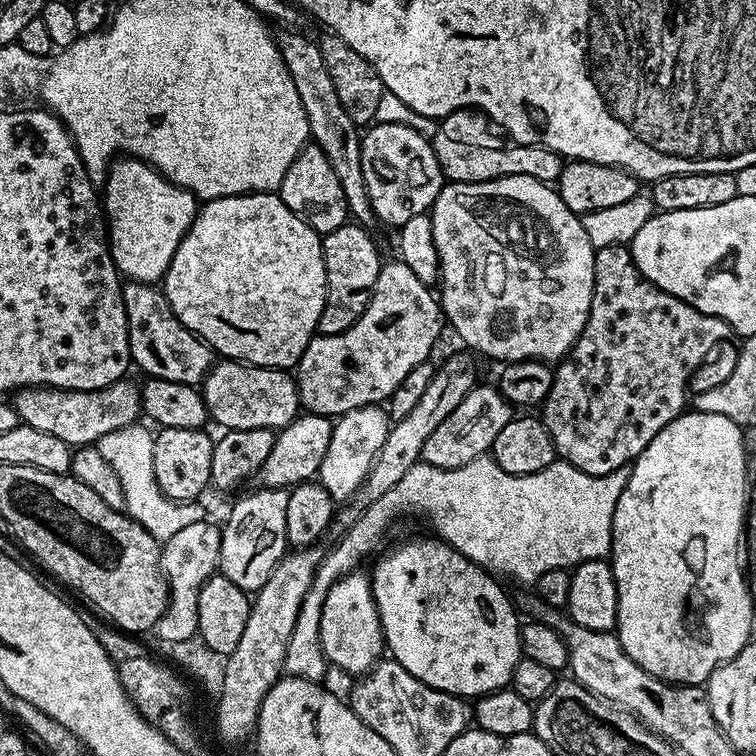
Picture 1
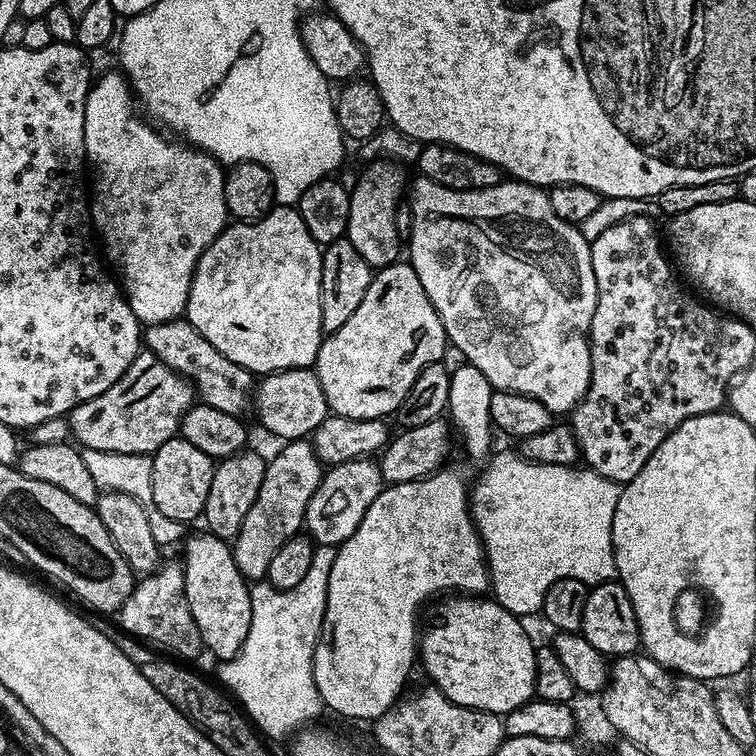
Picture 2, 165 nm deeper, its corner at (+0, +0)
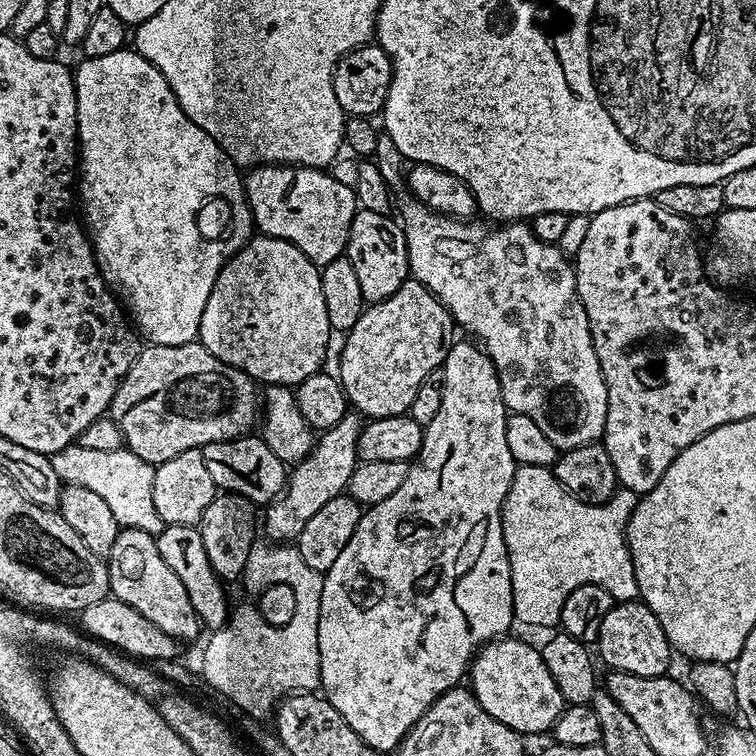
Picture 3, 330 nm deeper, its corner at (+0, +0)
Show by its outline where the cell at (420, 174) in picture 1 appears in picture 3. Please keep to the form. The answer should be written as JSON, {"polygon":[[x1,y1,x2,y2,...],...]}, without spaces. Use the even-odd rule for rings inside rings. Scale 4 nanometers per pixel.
{"polygon":[[360,208,354,214,354,222,350,226,346,255,358,273,358,282,362,285,362,294,368,304,377,304,390,298,390,294,394,294,394,290,398,290,398,286,402,286,410,276,408,243,403,227,394,221,392,216,374,214,374,210]]}

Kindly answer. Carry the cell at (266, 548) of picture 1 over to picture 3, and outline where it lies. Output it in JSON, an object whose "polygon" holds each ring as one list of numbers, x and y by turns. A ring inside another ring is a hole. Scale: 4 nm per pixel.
{"polygon":[[350,410,334,426,323,429,319,433,315,446,306,458,302,458,289,471,284,491,267,505,262,516,262,532,269,541,292,542,306,530,306,522,326,506,334,498,338,498,347,489,350,478,354,474,358,457,356,447,360,437,362,417,359,412]]}

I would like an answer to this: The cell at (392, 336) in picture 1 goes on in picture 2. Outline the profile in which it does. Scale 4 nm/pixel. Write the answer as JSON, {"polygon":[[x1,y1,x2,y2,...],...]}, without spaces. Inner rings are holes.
{"polygon":[[411,263,388,264,373,275,362,306,338,330,327,333,314,371,326,394,329,413,383,420,400,409,414,378,428,364,443,361,446,337,438,310,430,302]]}

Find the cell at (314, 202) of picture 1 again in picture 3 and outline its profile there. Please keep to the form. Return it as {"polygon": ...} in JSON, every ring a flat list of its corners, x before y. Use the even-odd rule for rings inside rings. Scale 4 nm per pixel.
{"polygon":[[262,164,249,172,252,173,243,177,244,194,248,198,248,209,252,212,252,223,263,235,282,238,298,246,298,250,302,250,302,254,306,254,306,258,317,266,334,262,347,253,350,226,358,211,356,189,351,183,343,184,338,177,331,176,331,171,318,168]]}

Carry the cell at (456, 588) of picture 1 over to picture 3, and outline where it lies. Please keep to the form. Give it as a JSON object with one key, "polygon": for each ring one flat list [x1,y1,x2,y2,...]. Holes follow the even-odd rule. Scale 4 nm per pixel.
{"polygon":[[508,639,494,640,472,657,470,691,486,714,498,718,498,722,510,726,510,730,521,734,547,733,564,713,566,705,562,694,558,686,554,686,546,662,542,662,539,647,524,640]]}

